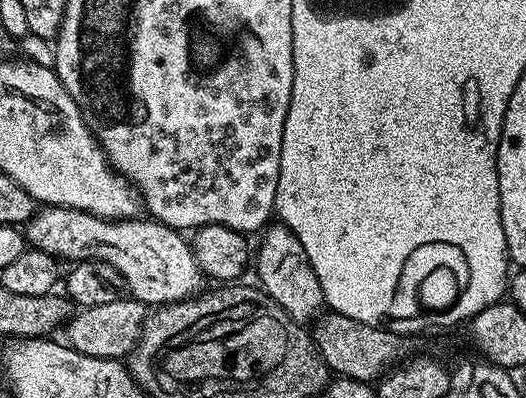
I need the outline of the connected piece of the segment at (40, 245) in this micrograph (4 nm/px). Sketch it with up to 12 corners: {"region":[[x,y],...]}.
{"region":[[40,206],[28,244],[100,259],[130,298],[180,303],[204,290],[190,242],[154,217],[102,219]]}

